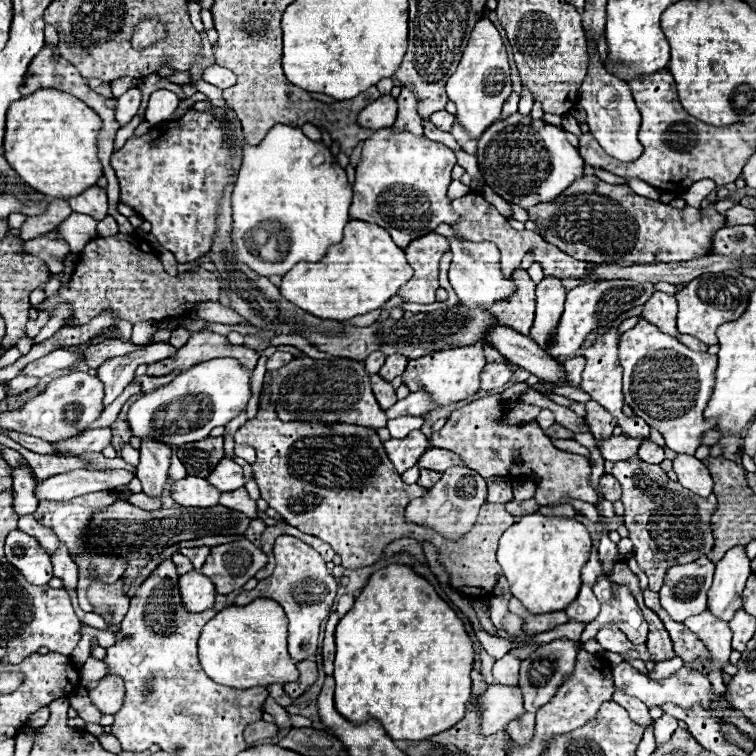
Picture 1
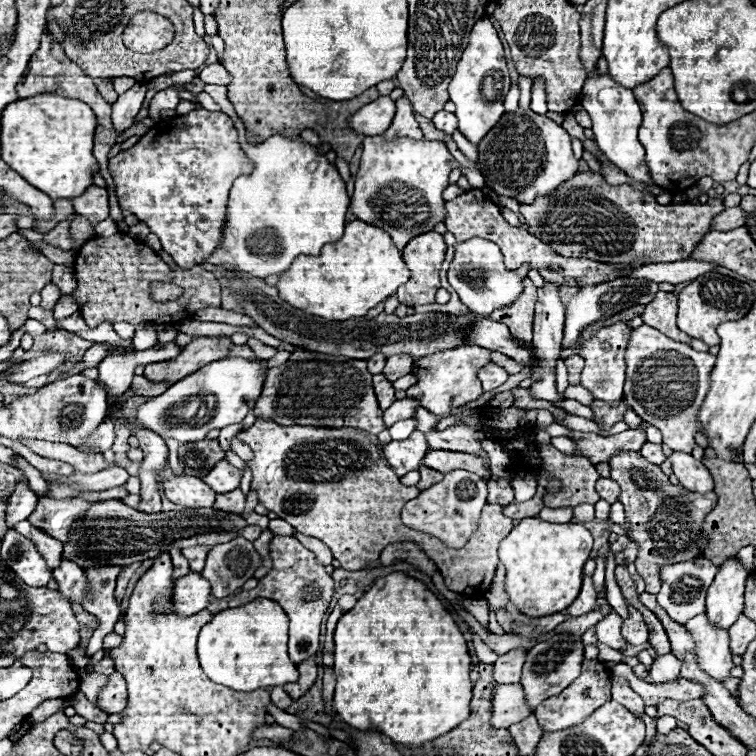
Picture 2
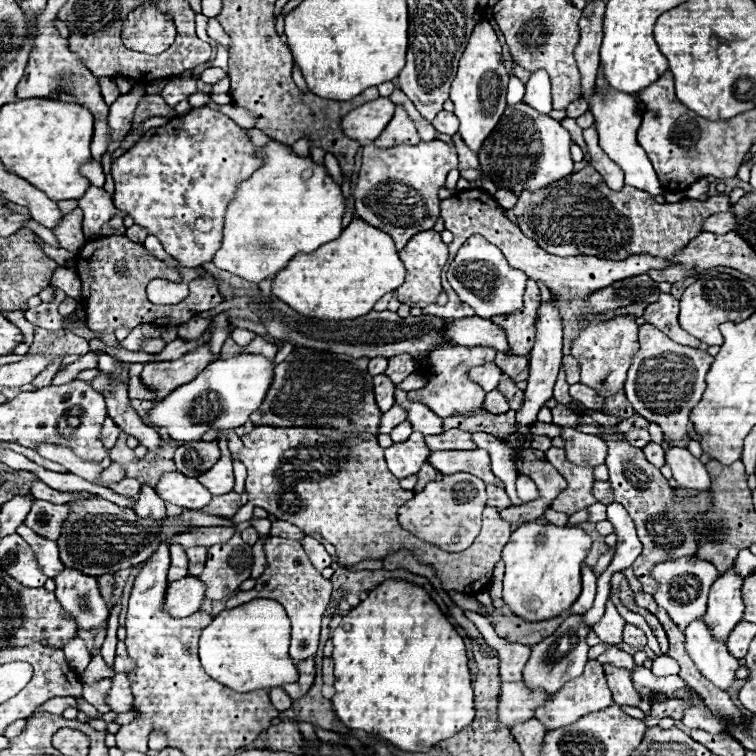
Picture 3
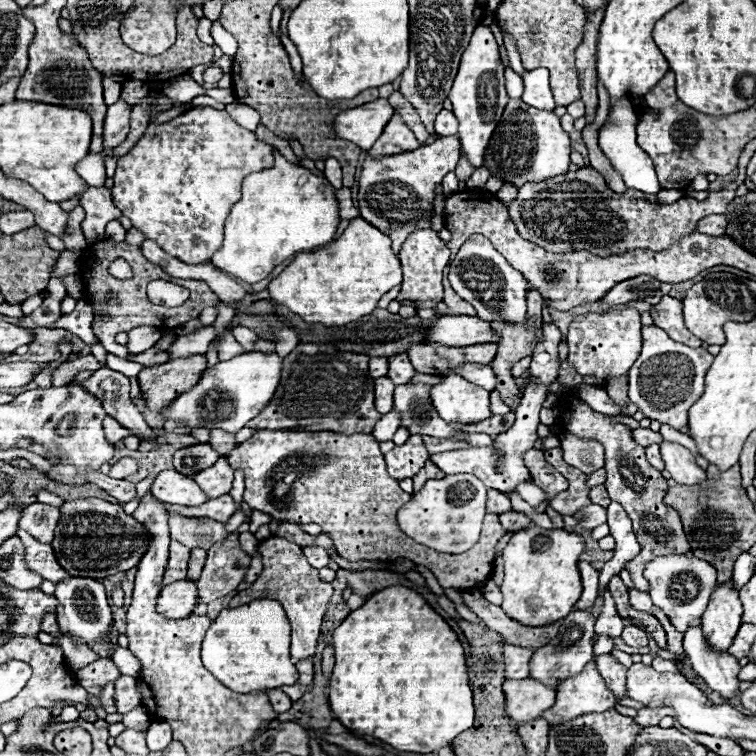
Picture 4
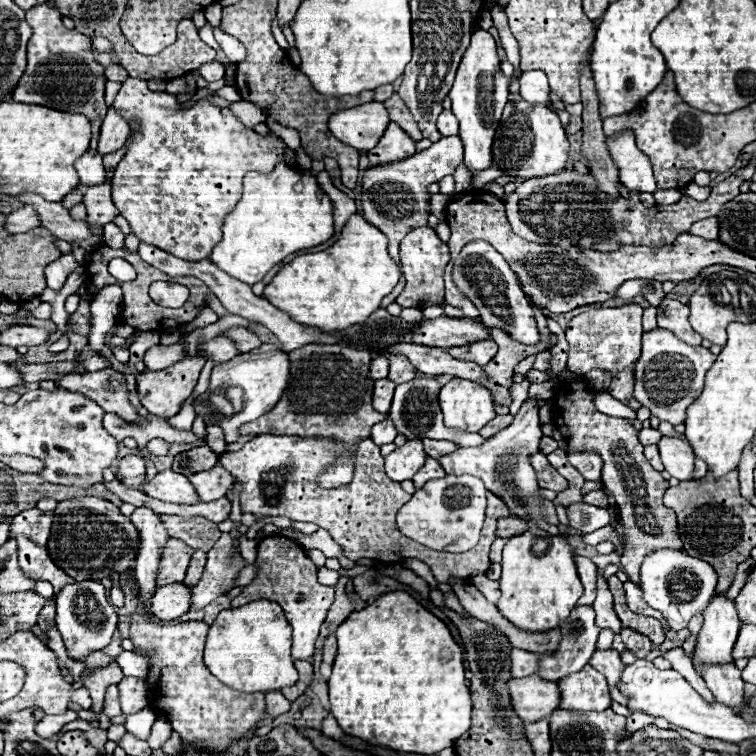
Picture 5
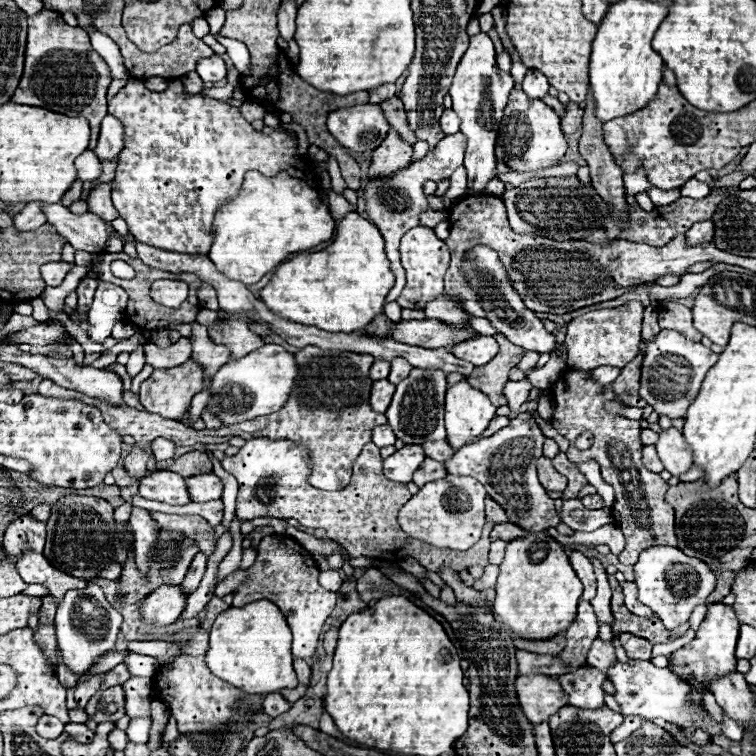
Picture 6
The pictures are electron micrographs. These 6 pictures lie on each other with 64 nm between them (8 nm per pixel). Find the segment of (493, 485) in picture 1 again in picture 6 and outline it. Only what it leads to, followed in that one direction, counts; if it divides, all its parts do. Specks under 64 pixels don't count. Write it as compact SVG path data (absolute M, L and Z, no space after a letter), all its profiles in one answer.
M486 498L486 520L494 522L494 524L508 520L508 516L504 514L504 508L500 508L500 504L494 502L492 498Z

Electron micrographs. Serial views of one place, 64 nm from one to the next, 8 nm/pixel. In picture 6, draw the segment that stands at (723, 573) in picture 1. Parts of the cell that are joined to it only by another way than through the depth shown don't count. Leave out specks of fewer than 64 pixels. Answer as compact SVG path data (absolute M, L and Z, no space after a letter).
M722 602L708 606L706 618L698 628L696 638L690 644L686 644L684 648L672 652L670 668L682 680L686 680L688 674L692 674L702 684L708 684L708 680L712 680L716 676L724 676L728 672L734 672L736 662L738 662L738 658L734 656L734 648L736 648L736 640L738 640L738 628L740 628L740 622L738 622L732 606L726 606Z

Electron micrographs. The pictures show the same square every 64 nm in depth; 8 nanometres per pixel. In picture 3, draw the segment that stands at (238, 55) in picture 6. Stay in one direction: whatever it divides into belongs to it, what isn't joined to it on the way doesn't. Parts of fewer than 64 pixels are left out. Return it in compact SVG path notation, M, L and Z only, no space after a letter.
M210 18L210 20L208 20L208 36L210 36L212 40L224 44L226 48L228 48L228 44L230 44L230 38L226 38L226 34L224 34L222 26L216 22L216 18Z

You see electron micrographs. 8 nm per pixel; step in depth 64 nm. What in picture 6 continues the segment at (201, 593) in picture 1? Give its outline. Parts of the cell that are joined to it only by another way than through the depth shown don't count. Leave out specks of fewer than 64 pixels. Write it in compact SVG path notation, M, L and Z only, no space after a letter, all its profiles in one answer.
M160 586L142 600L140 614L148 624L166 626L176 622L184 608L186 594L180 590L180 586Z

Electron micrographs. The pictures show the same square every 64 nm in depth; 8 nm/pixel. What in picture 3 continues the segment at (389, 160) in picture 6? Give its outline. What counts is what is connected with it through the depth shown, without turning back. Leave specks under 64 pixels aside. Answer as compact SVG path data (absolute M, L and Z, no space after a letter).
M396 106L396 114L390 120L390 124L384 128L384 132L380 134L380 138L376 140L376 144L380 148L390 148L396 146L400 142L406 144L416 144L420 142L420 136L416 132L414 122L408 118L408 112L404 110L404 106Z

